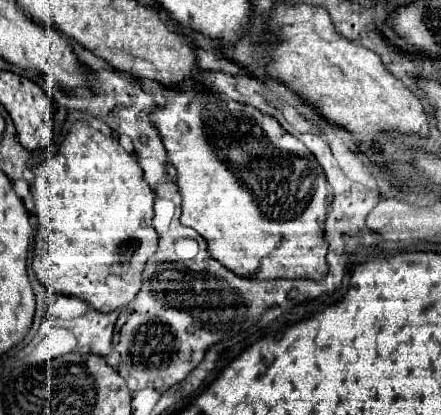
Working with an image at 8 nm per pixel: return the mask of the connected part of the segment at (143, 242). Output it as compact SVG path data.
M75 122L59 152L37 170L33 198L39 216L33 270L39 282L53 294L75 296L87 302L97 312L113 312L129 304L141 288L145 262L157 252L159 240L159 234L151 224L155 194L143 180L143 170L137 160L127 154L115 138L103 136L87 122Z

